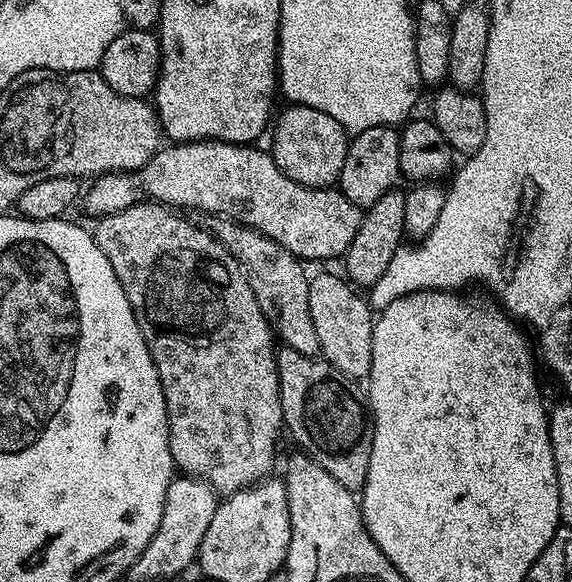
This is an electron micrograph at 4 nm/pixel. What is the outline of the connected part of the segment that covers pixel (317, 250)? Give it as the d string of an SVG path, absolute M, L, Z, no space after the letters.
M182 141L179 143L168 143L157 149L156 154L145 165L134 170L133 173L101 173L89 185L92 186L89 189L87 186L86 192L82 197L82 206L84 205L86 212L93 213L93 218L109 217L111 213L117 213L131 205L138 205L142 201L154 201L162 205L175 207L180 211L188 211L184 209L197 209L200 215L229 217L231 221L237 221L246 227L257 229L259 233L266 235L270 239L274 239L274 243L286 247L286 251L290 251L295 257L301 258L308 263L311 263L311 261L328 261L331 257L336 257L336 259L343 258L344 253L350 247L350 243L354 243L354 235L358 235L358 223L362 216L361 210L354 203L350 203L350 199L346 199L346 195L340 192L339 188L311 189L302 183L294 183L294 179L290 179L276 166L271 152L264 152L256 148L255 144L235 145L234 143L226 143L225 141Z

